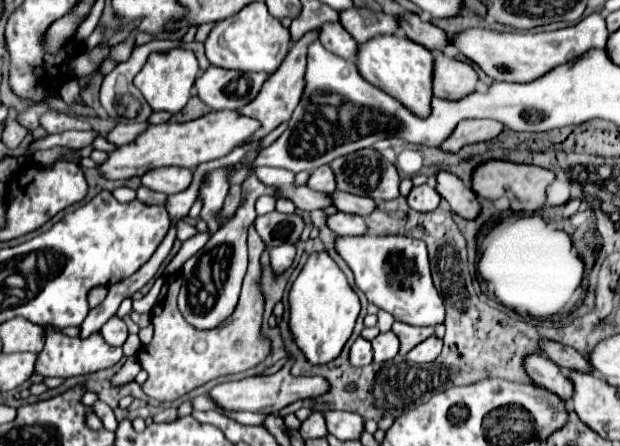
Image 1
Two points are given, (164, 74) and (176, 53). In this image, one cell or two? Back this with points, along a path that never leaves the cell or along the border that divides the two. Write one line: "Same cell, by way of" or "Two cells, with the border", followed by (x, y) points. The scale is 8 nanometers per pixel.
Same cell, by way of (174, 64)

